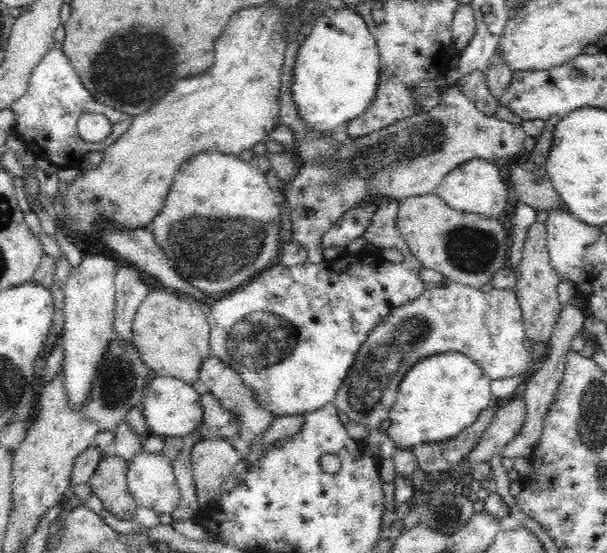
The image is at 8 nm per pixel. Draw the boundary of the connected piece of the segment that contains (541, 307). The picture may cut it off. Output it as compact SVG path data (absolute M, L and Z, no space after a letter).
M534 221L526 231L517 284L514 286L524 317L525 338L531 343L543 342L546 344L551 339L551 334L562 310L557 291L560 279L555 268L550 264L547 243L546 224Z

